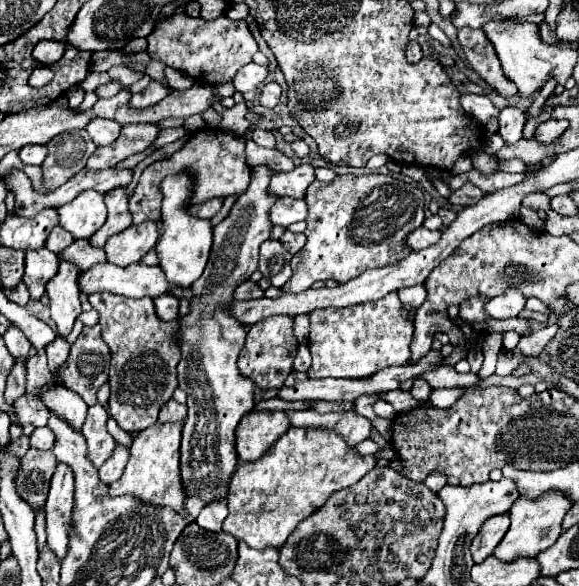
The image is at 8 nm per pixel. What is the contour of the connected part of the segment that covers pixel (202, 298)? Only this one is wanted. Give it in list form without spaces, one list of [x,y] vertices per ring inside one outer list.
[[[265,166],[253,168],[251,184],[249,184],[247,192],[237,198],[229,216],[213,228],[215,234],[213,234],[209,264],[207,264],[205,272],[201,274],[201,278],[191,286],[195,290],[195,300],[191,302],[189,316],[179,320],[179,322],[183,322],[183,338],[181,338],[183,358],[177,366],[177,374],[179,374],[179,388],[187,392],[187,408],[189,408],[185,428],[183,428],[183,440],[181,440],[181,482],[183,482],[185,496],[195,496],[195,498],[203,500],[205,504],[227,498],[231,476],[235,474],[237,464],[239,464],[239,456],[235,450],[235,428],[241,422],[241,418],[247,412],[251,412],[255,406],[251,380],[243,378],[237,368],[237,358],[245,344],[247,332],[245,332],[245,326],[239,324],[225,310],[225,306],[229,300],[233,300],[235,286],[249,280],[249,276],[257,270],[259,244],[269,238],[273,224],[269,222],[267,214],[269,214],[269,208],[275,204],[275,198],[271,198],[267,194],[267,182],[269,182],[271,174],[273,174],[273,170],[269,170]]]

